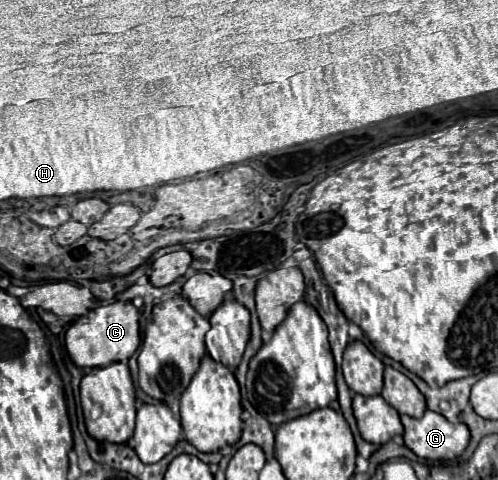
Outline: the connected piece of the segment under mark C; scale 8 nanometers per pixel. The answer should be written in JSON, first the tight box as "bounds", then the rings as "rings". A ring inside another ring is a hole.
{"bounds":[66,301,140,369],"rings":[[[114,301],[108,305],[102,305],[94,311],[88,311],[78,321],[74,321],[66,331],[66,349],[72,357],[72,361],[82,369],[92,367],[106,367],[106,363],[128,363],[130,355],[140,345],[140,313],[130,301]]]}

